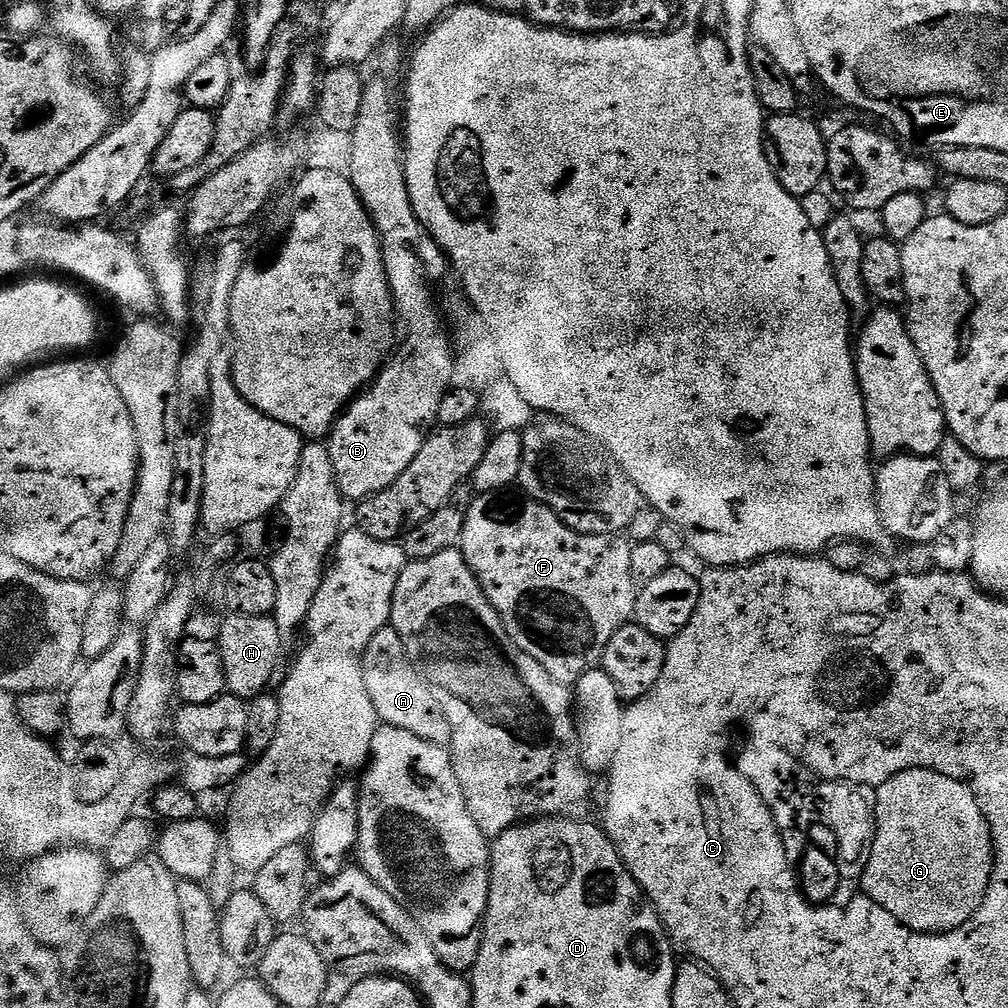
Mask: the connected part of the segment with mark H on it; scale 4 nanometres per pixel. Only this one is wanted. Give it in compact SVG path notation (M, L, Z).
M228 614L225 617L220 636L218 635L224 687L239 700L250 702L256 696L265 695L269 691L268 683L276 676L280 651L286 648L286 642L278 630L278 622L272 615Z

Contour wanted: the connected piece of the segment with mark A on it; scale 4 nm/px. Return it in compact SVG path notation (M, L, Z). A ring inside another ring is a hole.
M391 626L378 630L378 634L370 638L370 646L366 646L366 654L360 661L362 679L366 681L366 691L370 693L370 702L374 702L376 718L381 725L406 730L431 744L444 746L451 741L450 722L434 694L430 694L422 678L413 670L406 646L402 646L402 638L398 638L398 630Z

